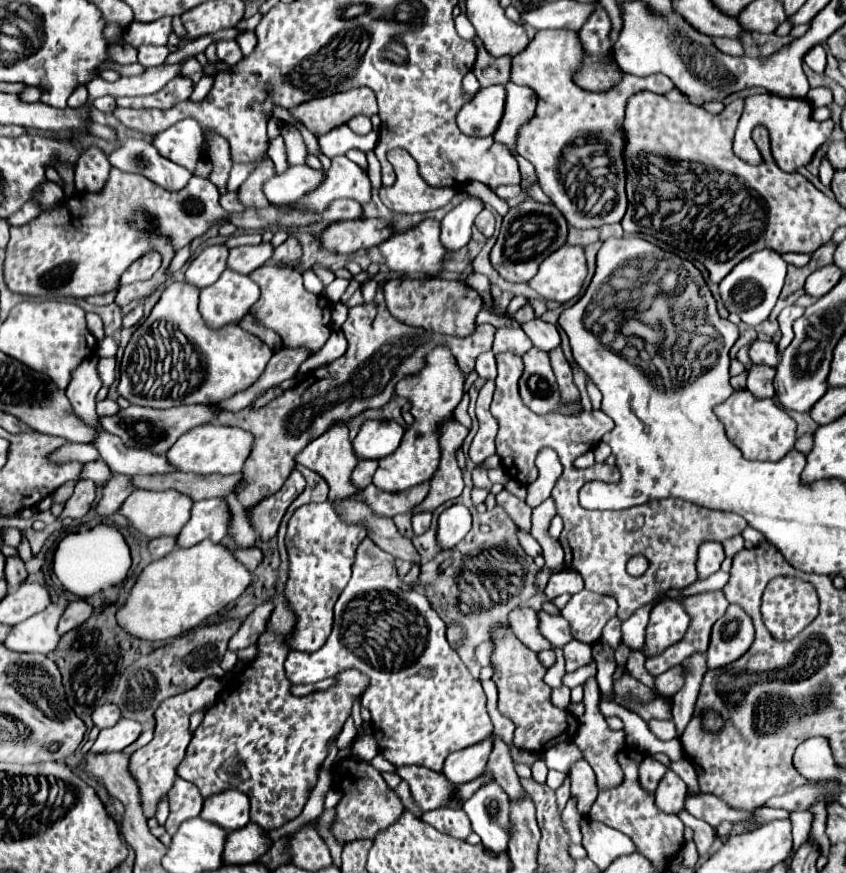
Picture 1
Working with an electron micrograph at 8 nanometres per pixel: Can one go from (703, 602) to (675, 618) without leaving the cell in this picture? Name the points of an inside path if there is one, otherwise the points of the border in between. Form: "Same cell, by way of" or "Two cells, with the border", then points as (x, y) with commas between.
Two cells, with the border (646, 656), (660, 654), (670, 645), (677, 643), (686, 634), (690, 618), (686, 610), (676, 599)

